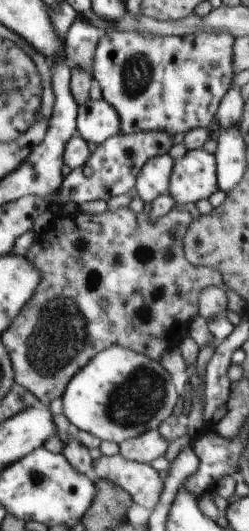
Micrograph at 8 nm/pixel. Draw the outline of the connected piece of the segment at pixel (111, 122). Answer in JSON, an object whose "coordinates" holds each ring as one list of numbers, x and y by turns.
{"coordinates":[[105,99,87,100,85,104,78,105,77,109,77,130,79,134,87,141,100,145,112,136,121,134,121,122,117,110,111,106]]}

